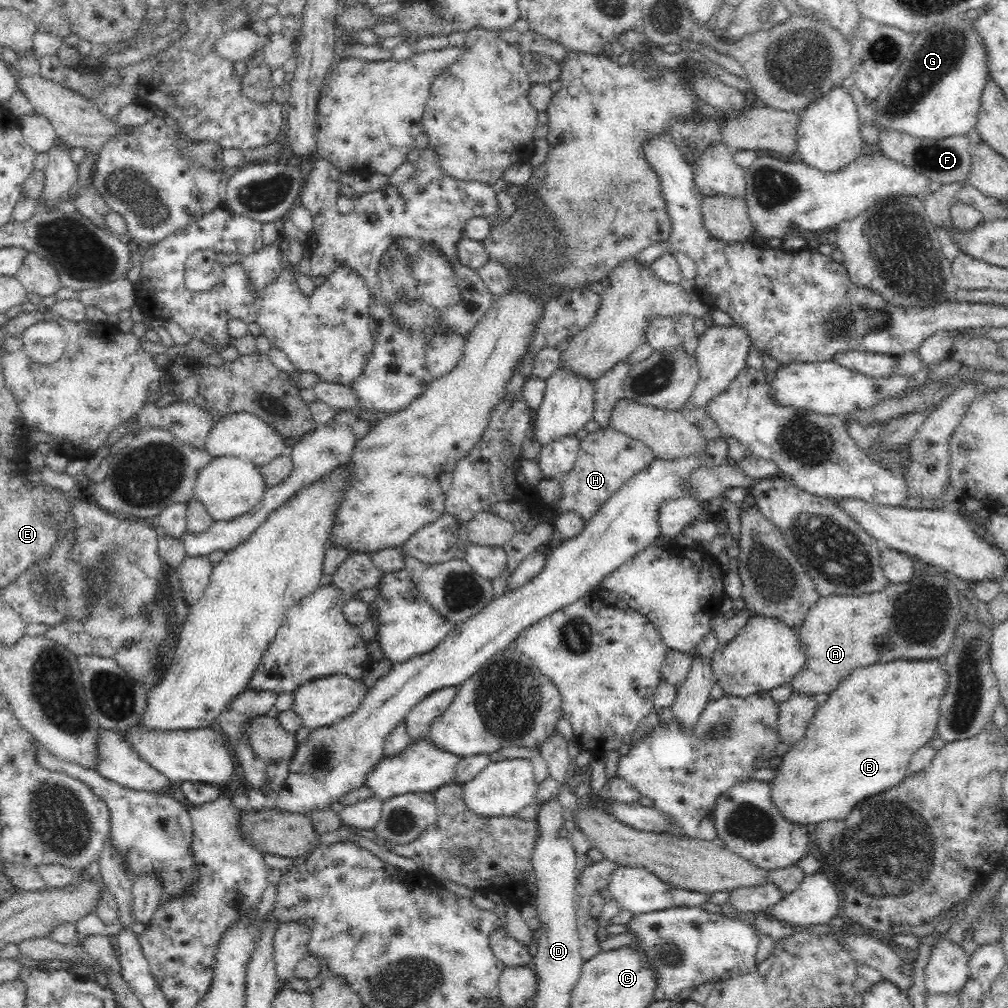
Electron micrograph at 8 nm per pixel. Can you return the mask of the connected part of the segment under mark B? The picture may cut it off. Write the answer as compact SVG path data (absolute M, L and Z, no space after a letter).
M938 660L874 664L854 669L838 688L829 694L829 699L820 705L801 741L796 742L784 755L782 764L771 780L772 804L786 820L796 824L844 820L848 812L864 798L898 786L907 777L911 756L932 740L940 701L947 689L947 674Z

